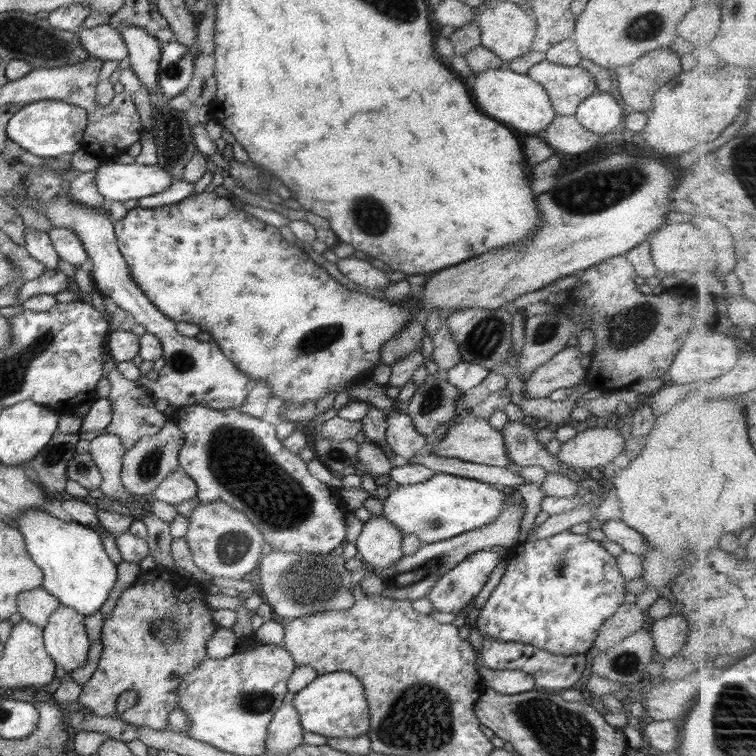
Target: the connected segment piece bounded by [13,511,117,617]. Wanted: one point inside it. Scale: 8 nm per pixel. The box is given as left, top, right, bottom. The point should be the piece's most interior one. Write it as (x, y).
(76, 570)

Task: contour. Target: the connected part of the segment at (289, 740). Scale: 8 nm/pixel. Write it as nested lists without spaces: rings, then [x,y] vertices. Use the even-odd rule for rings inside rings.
[[[282,703],[269,721],[265,753],[281,755],[281,753],[291,752],[296,746],[302,744],[303,733],[304,730],[299,725],[299,715],[292,703]]]

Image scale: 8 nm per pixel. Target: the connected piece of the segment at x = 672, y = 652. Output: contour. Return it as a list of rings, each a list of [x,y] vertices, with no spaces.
[[[671,613],[651,622],[647,630],[653,639],[655,652],[665,660],[671,657],[677,660],[677,654],[687,641],[689,626],[686,620]]]

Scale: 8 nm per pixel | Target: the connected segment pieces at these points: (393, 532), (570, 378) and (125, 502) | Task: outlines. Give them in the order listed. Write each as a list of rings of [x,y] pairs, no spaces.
[[[381,516],[363,523],[354,543],[357,557],[368,567],[387,568],[402,556],[402,534]]]
[[[574,342],[557,351],[545,364],[535,368],[524,382],[522,398],[546,398],[557,389],[571,389],[582,382],[586,370],[580,365],[581,353]]]
[[[105,432],[89,441],[88,454],[101,476],[99,490],[106,498],[117,500],[124,509],[129,510],[131,518],[141,520],[145,515],[141,505],[142,500],[134,498],[127,492],[120,481],[124,452],[119,438]]]

